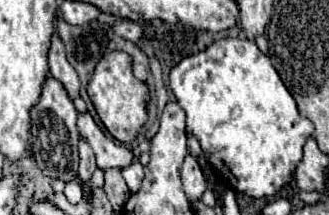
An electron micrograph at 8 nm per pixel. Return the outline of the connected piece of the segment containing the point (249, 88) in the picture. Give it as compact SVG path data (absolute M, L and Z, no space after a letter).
M223 38L213 42L205 52L183 58L171 70L169 86L187 114L187 132L193 132L199 138L217 176L225 178L233 190L263 198L275 194L289 182L303 156L303 146L313 134L313 126L311 120L299 116L293 96L281 82L269 56L261 54L255 42L247 38Z

